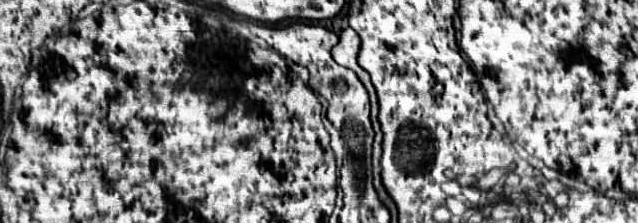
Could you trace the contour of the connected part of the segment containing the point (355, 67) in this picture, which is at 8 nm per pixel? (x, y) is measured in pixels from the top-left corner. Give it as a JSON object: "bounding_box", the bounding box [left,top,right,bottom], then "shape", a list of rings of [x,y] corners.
{"bounding_box":[332,29,376,103],"shape":[[[344,29],[342,31],[342,35],[340,35],[340,43],[332,49],[332,57],[334,57],[334,61],[338,63],[338,65],[344,65],[344,67],[350,67],[356,75],[358,75],[358,79],[366,85],[366,89],[370,91],[370,95],[372,95],[372,101],[376,103],[376,97],[374,97],[374,87],[372,87],[372,83],[370,83],[370,75],[358,65],[358,61],[356,61],[356,57],[358,57],[358,53],[360,53],[360,37],[358,37],[358,33],[354,31],[354,29]]]}

